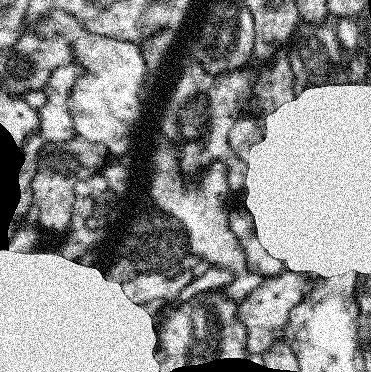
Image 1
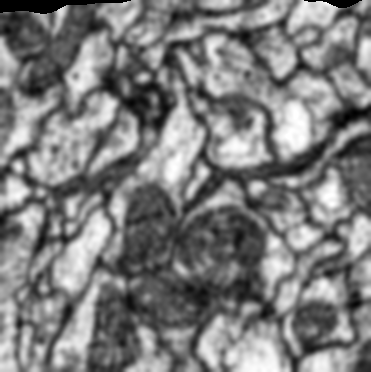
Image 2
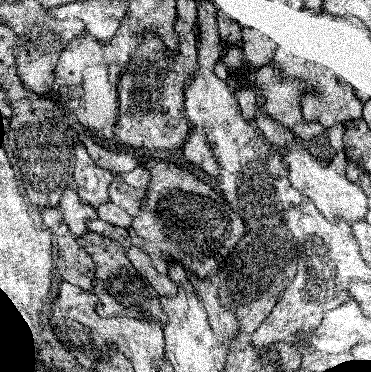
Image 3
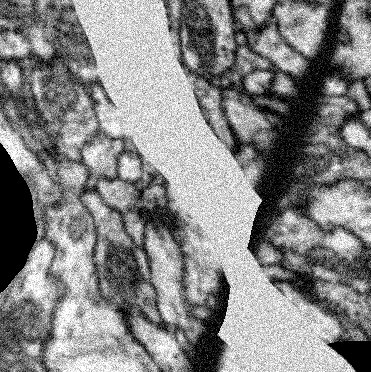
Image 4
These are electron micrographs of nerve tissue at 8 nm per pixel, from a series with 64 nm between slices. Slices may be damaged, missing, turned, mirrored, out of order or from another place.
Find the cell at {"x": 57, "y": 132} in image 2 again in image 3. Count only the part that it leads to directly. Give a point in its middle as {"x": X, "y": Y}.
{"x": 328, "y": 98}

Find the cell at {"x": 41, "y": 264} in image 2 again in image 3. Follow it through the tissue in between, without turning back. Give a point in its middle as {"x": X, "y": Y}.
{"x": 356, "y": 174}

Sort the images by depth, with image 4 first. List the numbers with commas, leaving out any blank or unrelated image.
4, 1, 3, 2

